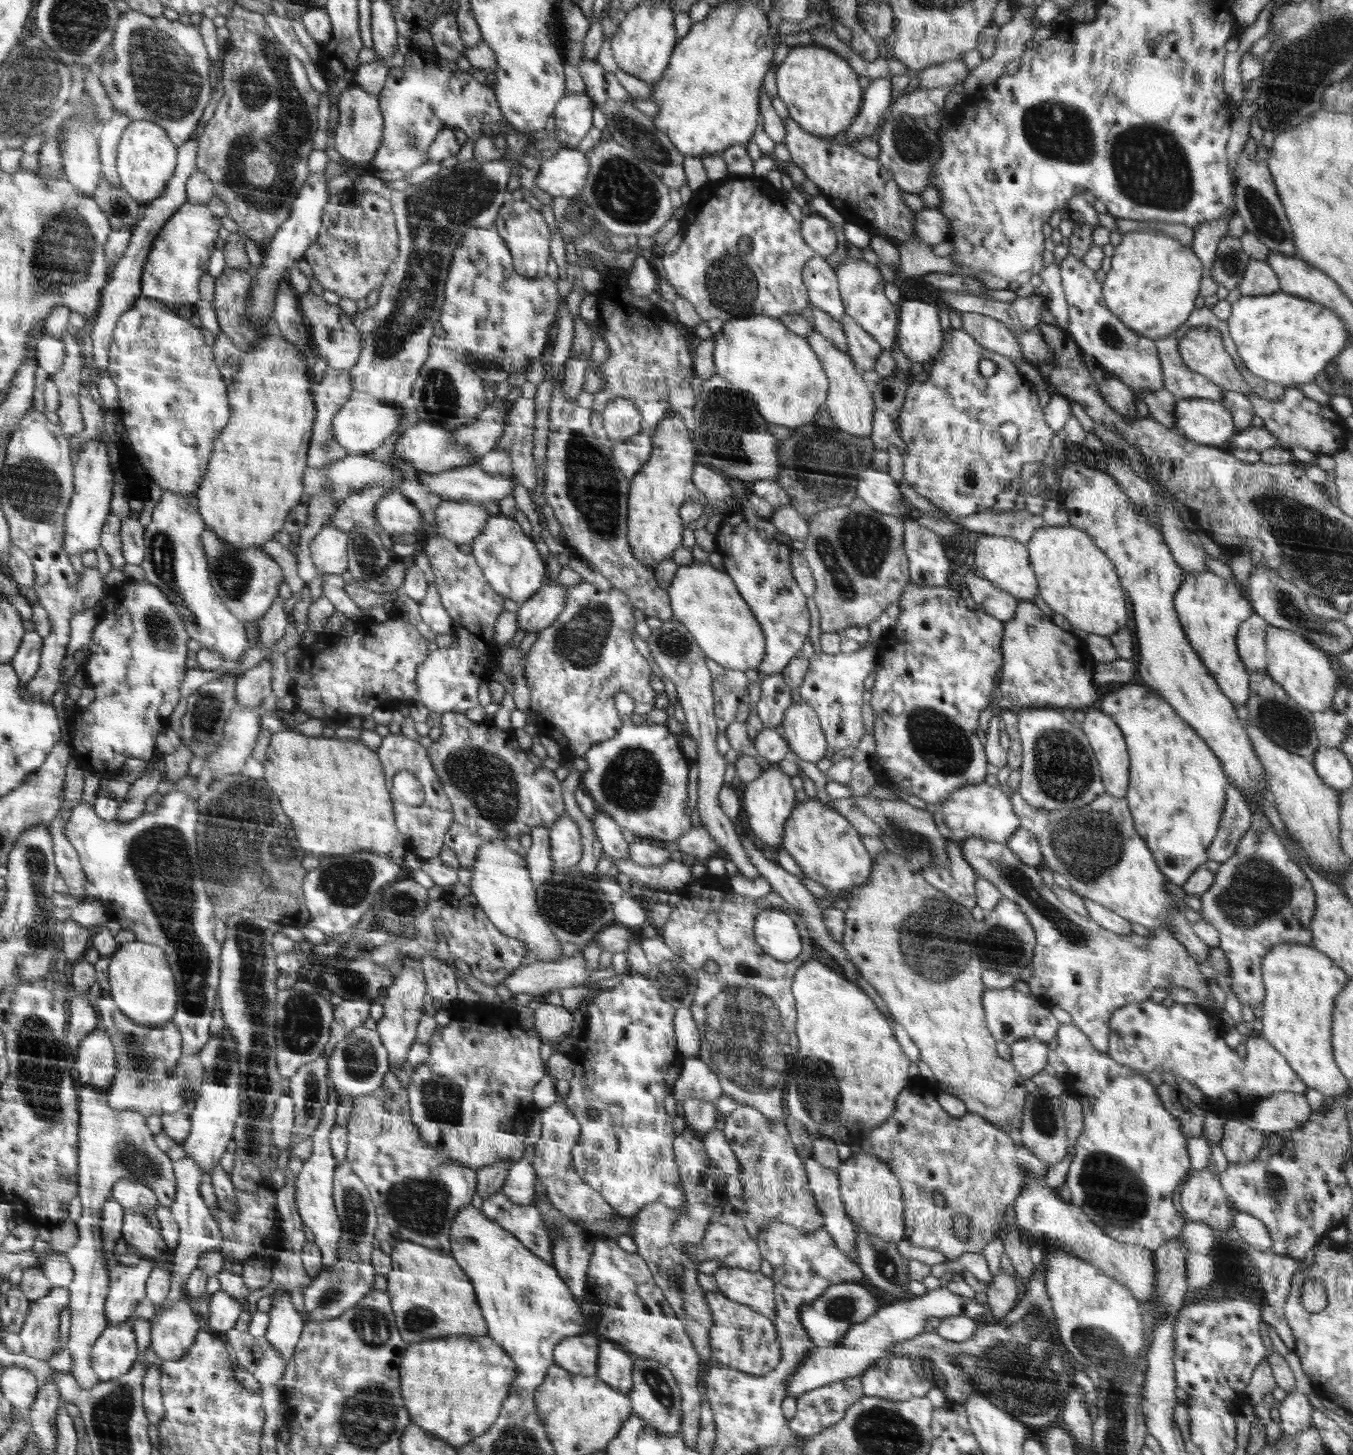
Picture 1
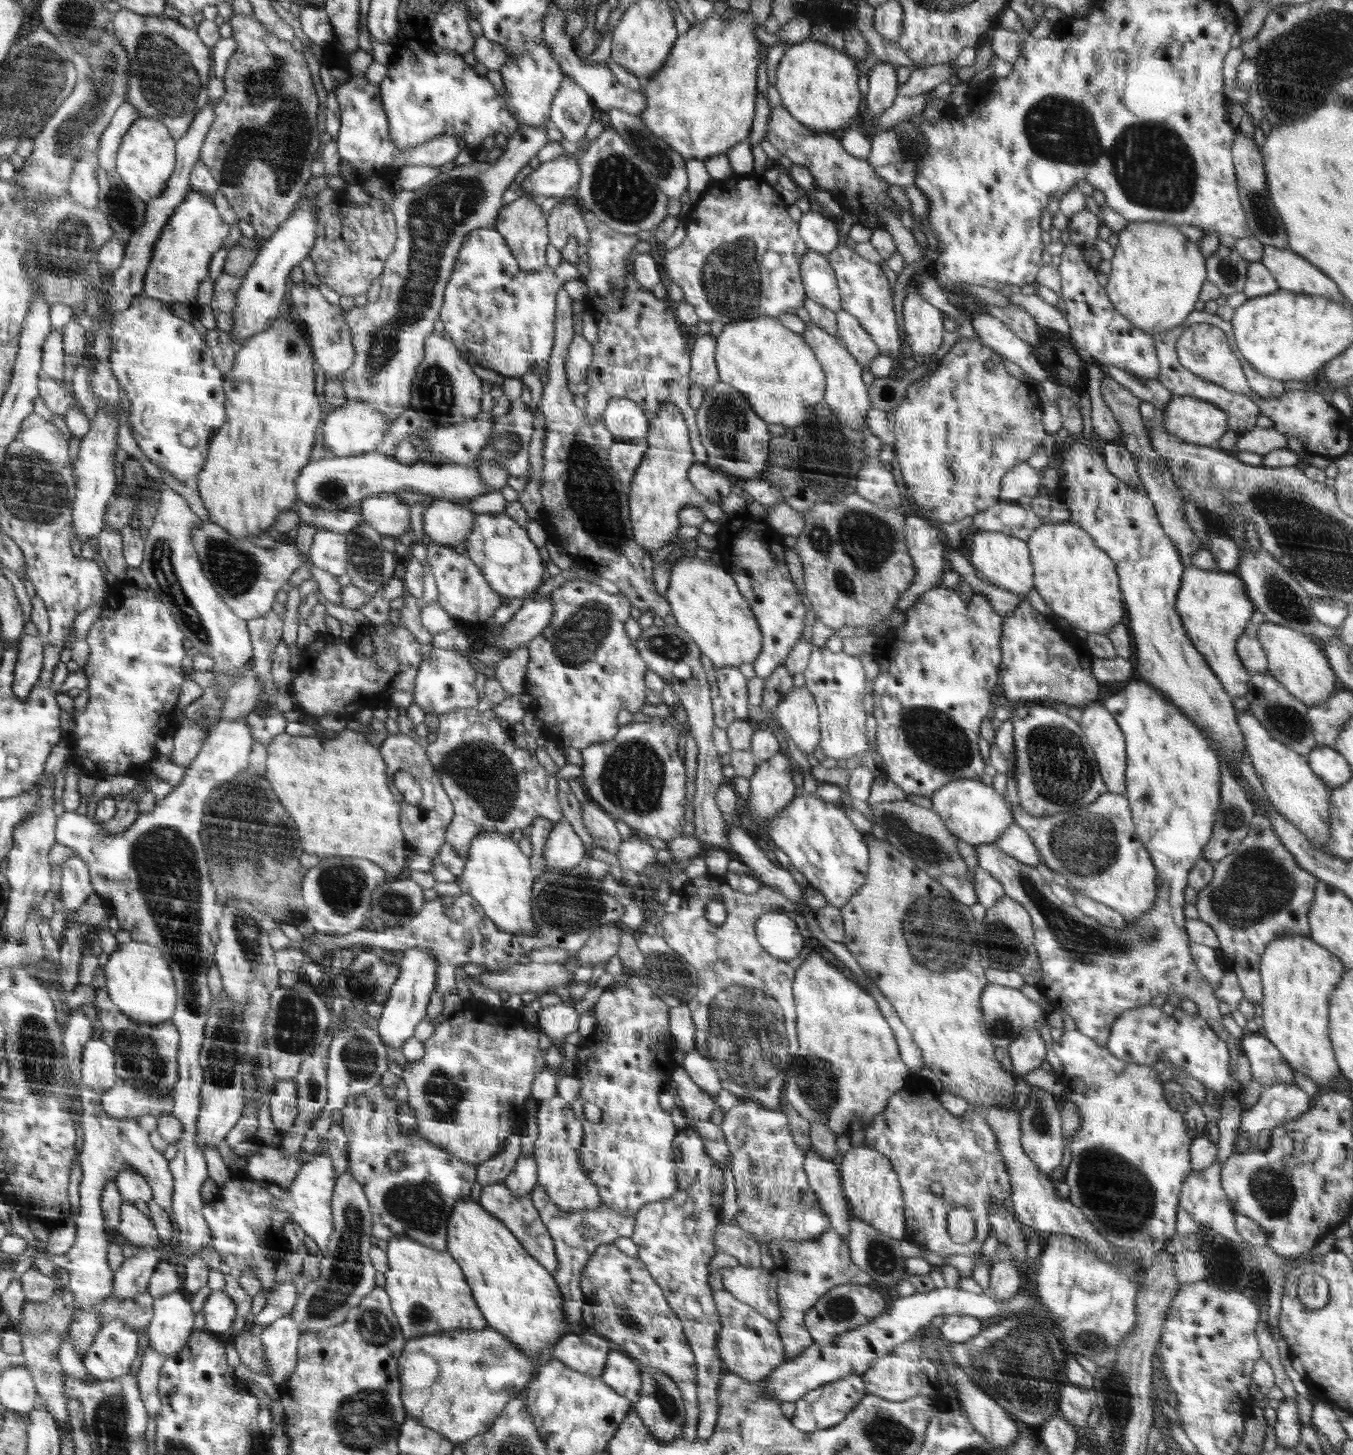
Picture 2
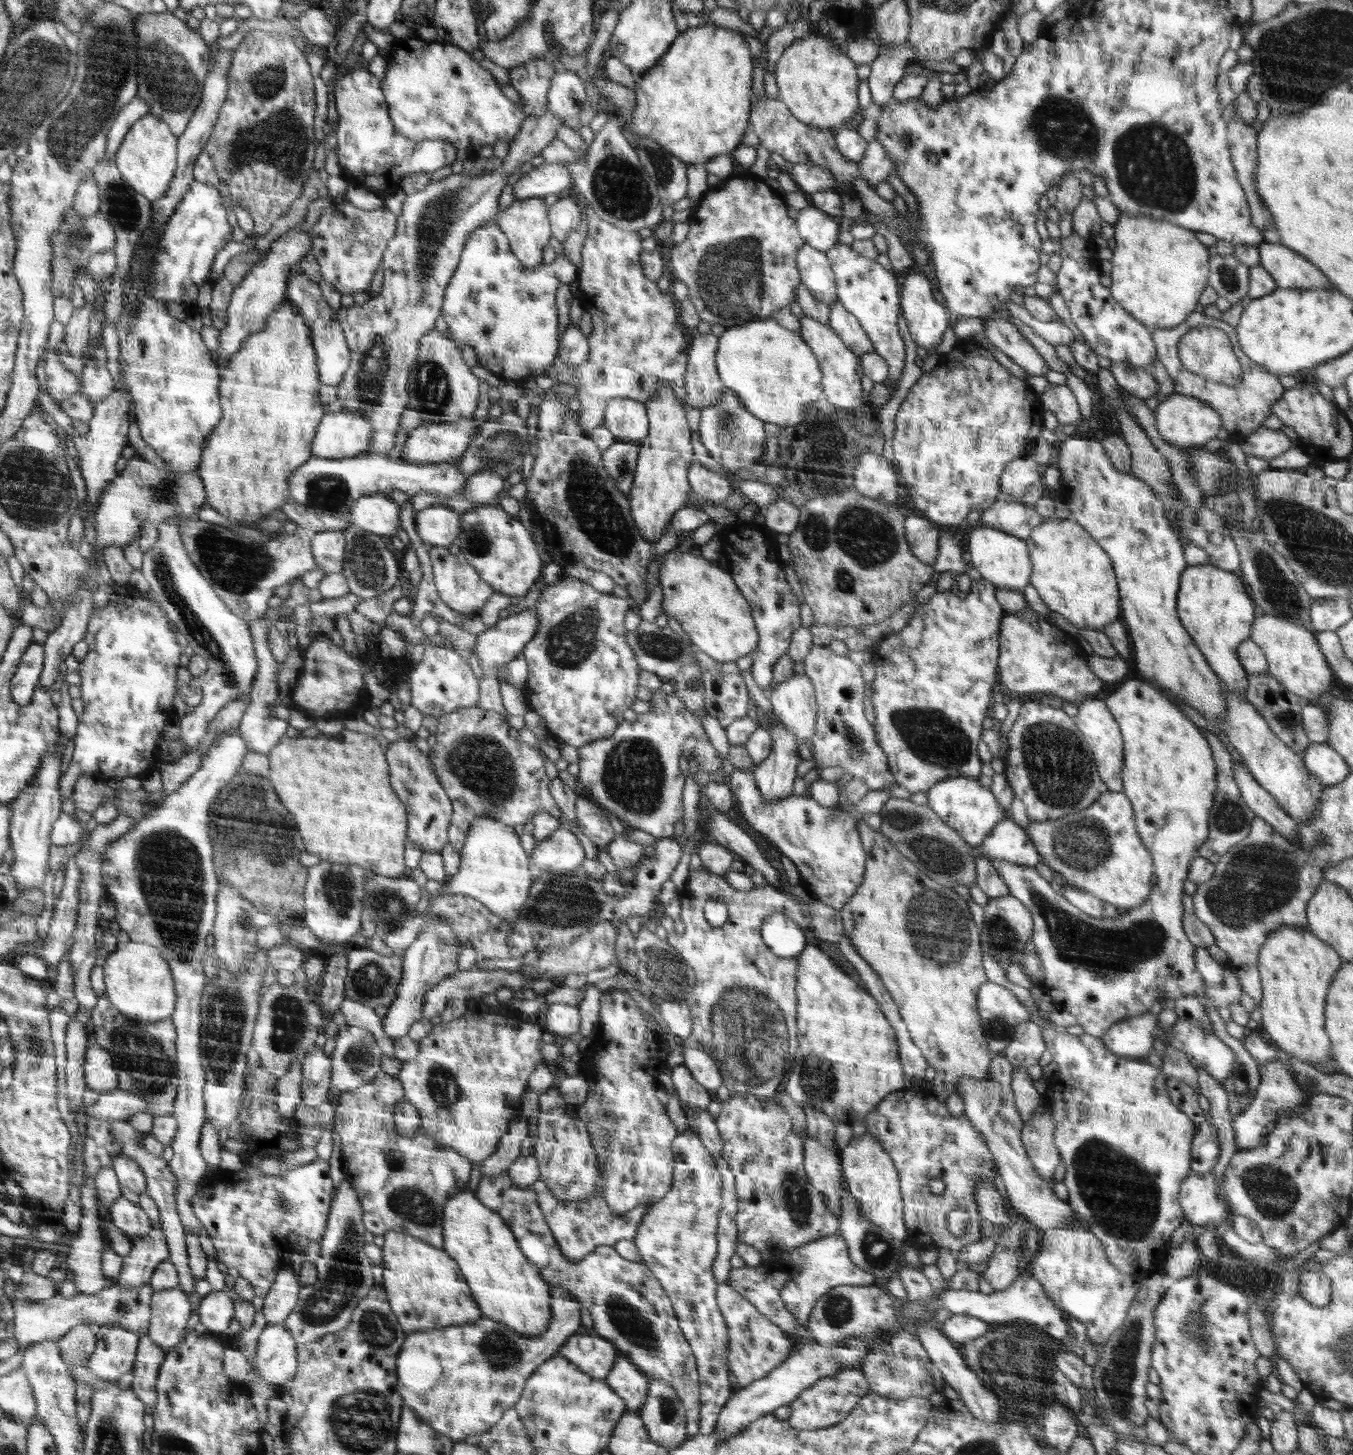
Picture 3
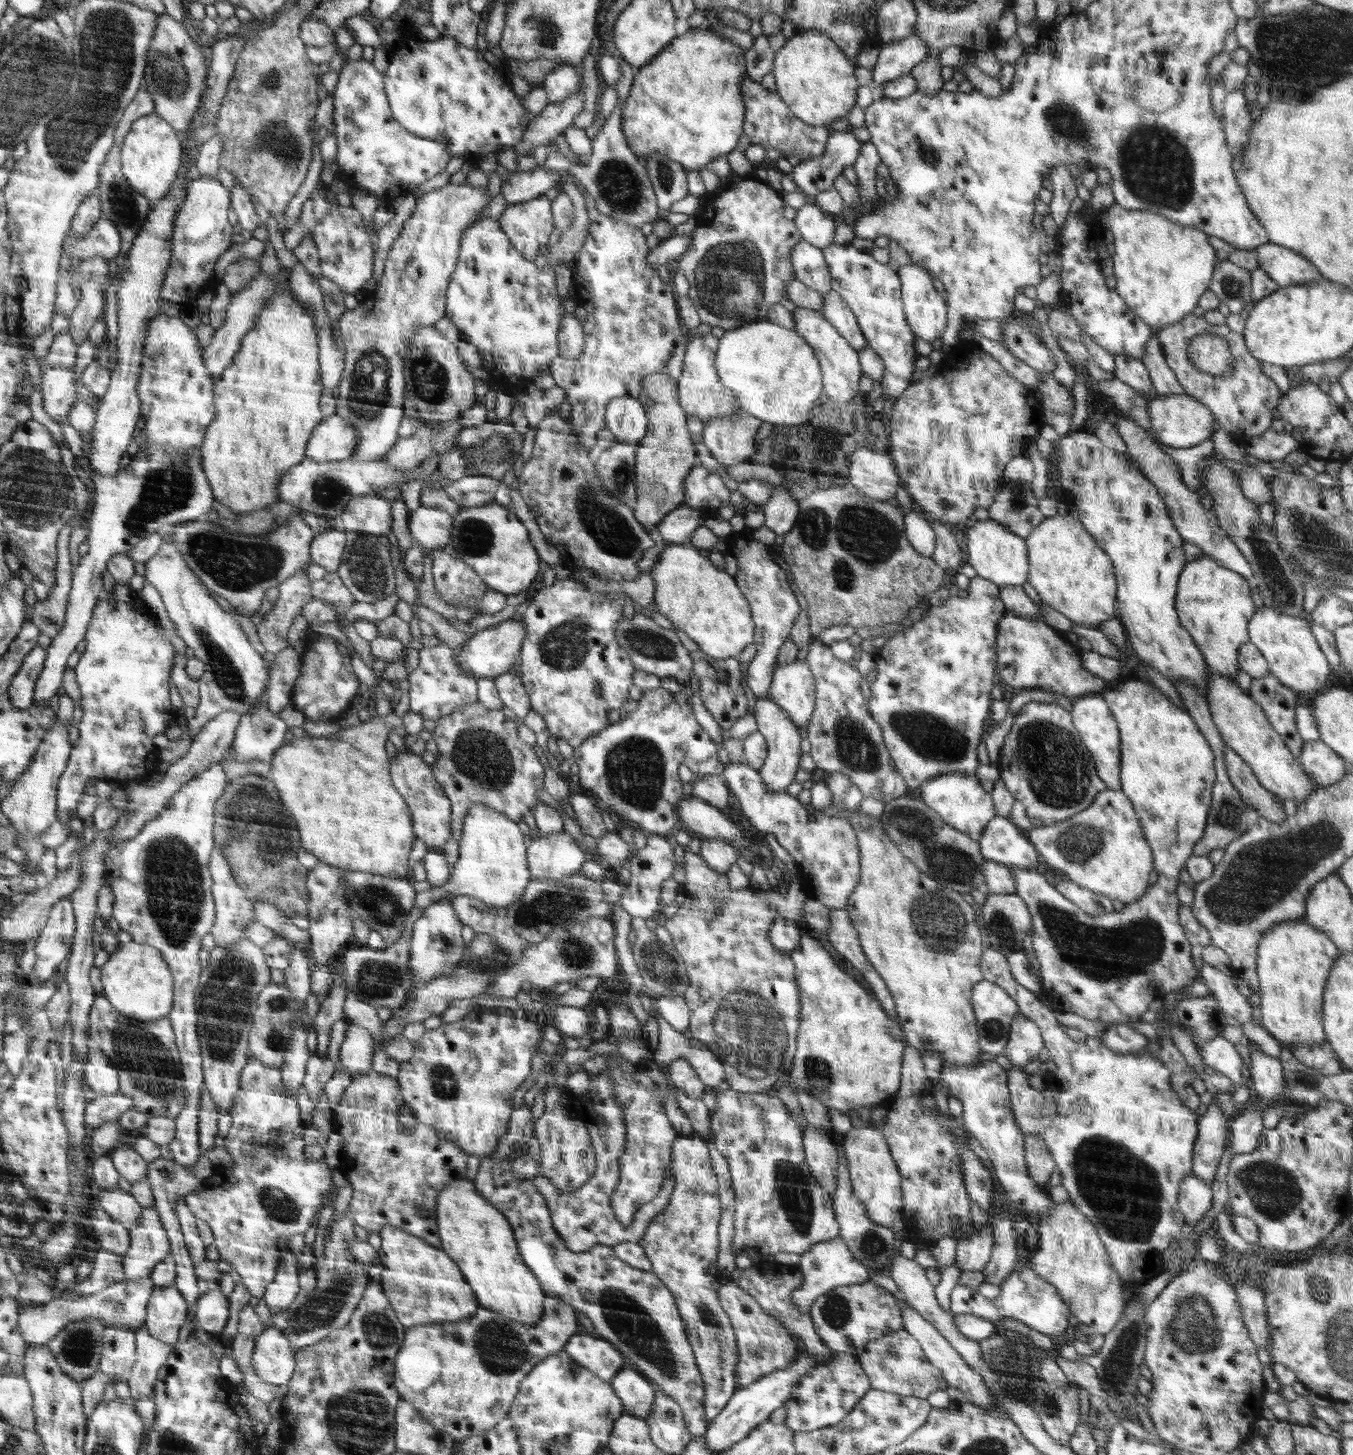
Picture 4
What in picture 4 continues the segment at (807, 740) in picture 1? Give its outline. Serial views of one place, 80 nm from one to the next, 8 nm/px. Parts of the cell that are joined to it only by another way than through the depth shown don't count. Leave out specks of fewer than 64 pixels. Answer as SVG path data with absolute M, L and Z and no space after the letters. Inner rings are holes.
M795 659L790 664L776 666L773 670L773 679L768 696L781 706L791 717L791 721L797 726L807 726L815 707L815 682L808 663Z

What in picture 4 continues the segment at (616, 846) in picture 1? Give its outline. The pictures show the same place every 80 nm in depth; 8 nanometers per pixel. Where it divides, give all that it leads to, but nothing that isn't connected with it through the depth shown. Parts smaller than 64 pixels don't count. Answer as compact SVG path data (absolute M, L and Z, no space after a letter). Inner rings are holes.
M576 794L571 797L570 803L582 832L587 833L595 840L602 838L606 832L609 832L602 821L601 812L588 796Z

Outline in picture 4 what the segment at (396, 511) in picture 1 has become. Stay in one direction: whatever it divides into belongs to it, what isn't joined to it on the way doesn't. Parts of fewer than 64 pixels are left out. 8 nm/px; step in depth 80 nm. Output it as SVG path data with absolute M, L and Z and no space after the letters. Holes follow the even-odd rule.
M378 495L352 498L337 521L343 532L354 530L386 536L391 532L392 526L390 504Z

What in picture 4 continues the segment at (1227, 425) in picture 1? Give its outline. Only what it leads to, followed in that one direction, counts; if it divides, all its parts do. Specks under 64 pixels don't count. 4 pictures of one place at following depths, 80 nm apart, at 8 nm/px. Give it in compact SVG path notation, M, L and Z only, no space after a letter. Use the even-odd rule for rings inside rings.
M1188 395L1148 397L1148 414L1159 442L1172 448L1190 448L1209 439L1214 432L1215 416L1198 399Z

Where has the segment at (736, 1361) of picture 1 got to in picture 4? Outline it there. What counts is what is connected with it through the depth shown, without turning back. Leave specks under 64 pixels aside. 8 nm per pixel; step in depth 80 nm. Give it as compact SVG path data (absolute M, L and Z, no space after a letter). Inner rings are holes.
M726 1281L724 1286L719 1288L719 1302L723 1303L723 1309L735 1329L738 1352L735 1373L739 1387L748 1386L775 1370L782 1370L797 1359L801 1348L792 1340L791 1334L784 1325L773 1316L766 1314L758 1302L736 1283Z

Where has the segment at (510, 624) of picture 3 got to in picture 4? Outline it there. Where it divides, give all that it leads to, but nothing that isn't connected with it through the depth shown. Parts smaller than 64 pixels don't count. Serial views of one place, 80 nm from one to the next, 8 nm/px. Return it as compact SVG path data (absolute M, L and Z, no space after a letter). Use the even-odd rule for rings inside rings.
M512 618L505 622L500 622L496 626L490 626L486 630L478 631L470 636L470 639L463 644L460 650L454 650L457 665L467 675L474 678L493 678L499 674L509 671L517 656L520 654L522 643L526 639L525 622Z

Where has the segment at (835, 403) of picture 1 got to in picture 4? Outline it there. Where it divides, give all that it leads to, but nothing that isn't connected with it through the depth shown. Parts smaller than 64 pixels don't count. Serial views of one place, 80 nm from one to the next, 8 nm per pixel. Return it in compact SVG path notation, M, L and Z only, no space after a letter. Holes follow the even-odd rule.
M798 306L792 312L794 330L812 347L821 366L823 394L832 402L850 402L861 392L858 381L863 375L858 351L854 350L845 338L828 322L822 312Z

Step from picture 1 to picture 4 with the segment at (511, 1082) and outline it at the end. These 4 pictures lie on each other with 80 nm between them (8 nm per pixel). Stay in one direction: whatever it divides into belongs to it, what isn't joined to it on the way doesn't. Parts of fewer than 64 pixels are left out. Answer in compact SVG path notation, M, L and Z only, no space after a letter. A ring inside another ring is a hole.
M476 1010L470 1012L468 1016L455 1023L442 1023L436 1030L427 1030L424 1036L414 1044L414 1055L410 1060L399 1063L399 1071L396 1076L399 1085L402 1087L404 1103L413 1111L416 1121L432 1125L440 1138L448 1138L450 1142L456 1143L467 1156L475 1156L482 1161L484 1158L491 1156L495 1149L498 1148L499 1141L502 1140L504 1134L511 1128L512 1114L515 1113L523 1090L525 1089L526 1078L532 1076L532 1059L540 1052L540 1044L545 1042L544 1032L545 1026L540 1026L540 1018L537 1018L533 1013L528 1013L524 1010Z

